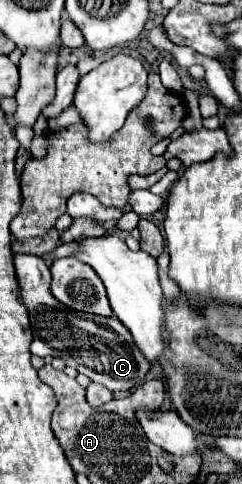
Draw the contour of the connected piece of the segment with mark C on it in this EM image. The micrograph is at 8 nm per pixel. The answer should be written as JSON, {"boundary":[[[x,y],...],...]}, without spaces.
{"boundary":[[[16,254],[16,276],[18,276],[18,296],[26,306],[32,322],[34,342],[30,352],[36,356],[60,356],[66,366],[74,368],[78,374],[88,376],[92,382],[100,382],[110,390],[132,390],[140,386],[150,370],[148,360],[142,356],[132,340],[132,334],[118,318],[98,318],[92,314],[70,310],[60,304],[50,292],[50,268],[38,256]]]}

